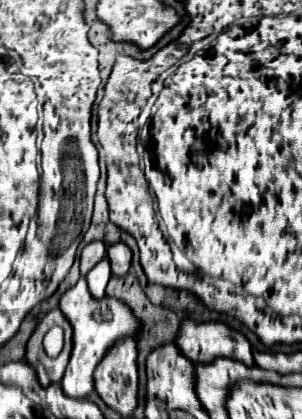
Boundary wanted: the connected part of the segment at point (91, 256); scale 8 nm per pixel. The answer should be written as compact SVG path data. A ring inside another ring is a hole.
M93 241L81 253L81 275L85 277L105 257L105 243Z

